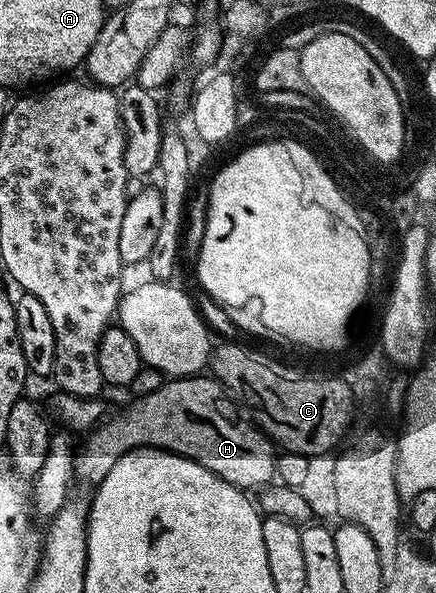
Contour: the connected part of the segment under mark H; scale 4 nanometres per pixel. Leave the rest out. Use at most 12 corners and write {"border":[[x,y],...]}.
{"border":[[212,376],[166,380],[73,458],[100,485],[132,449],[178,453],[242,491],[273,442]]}

